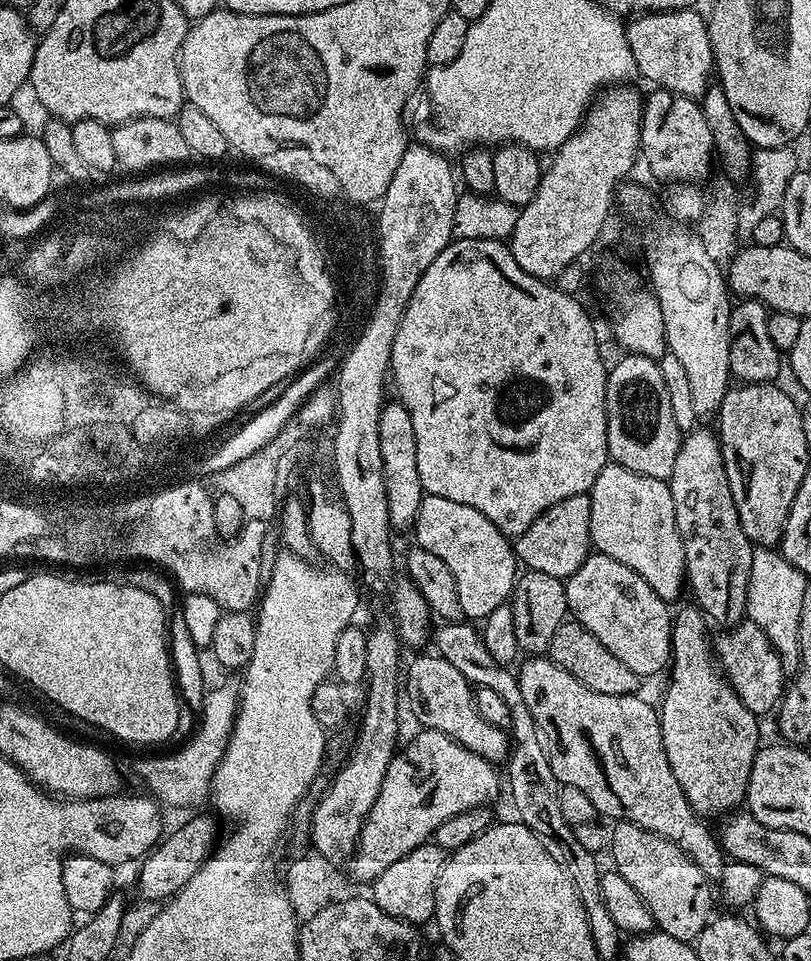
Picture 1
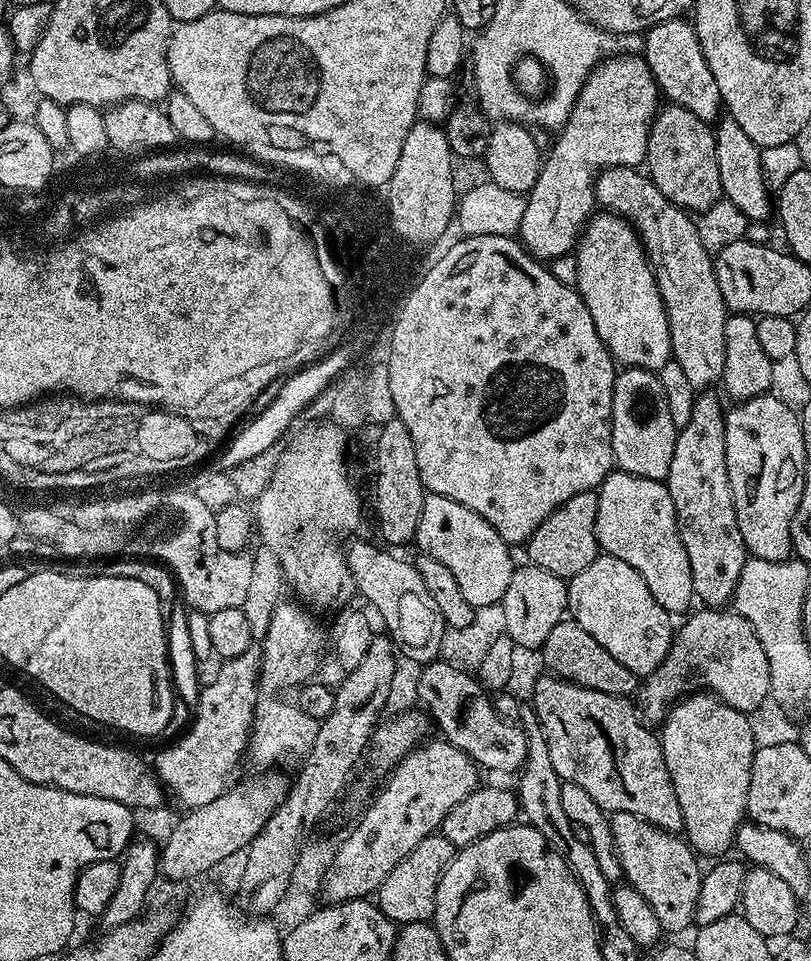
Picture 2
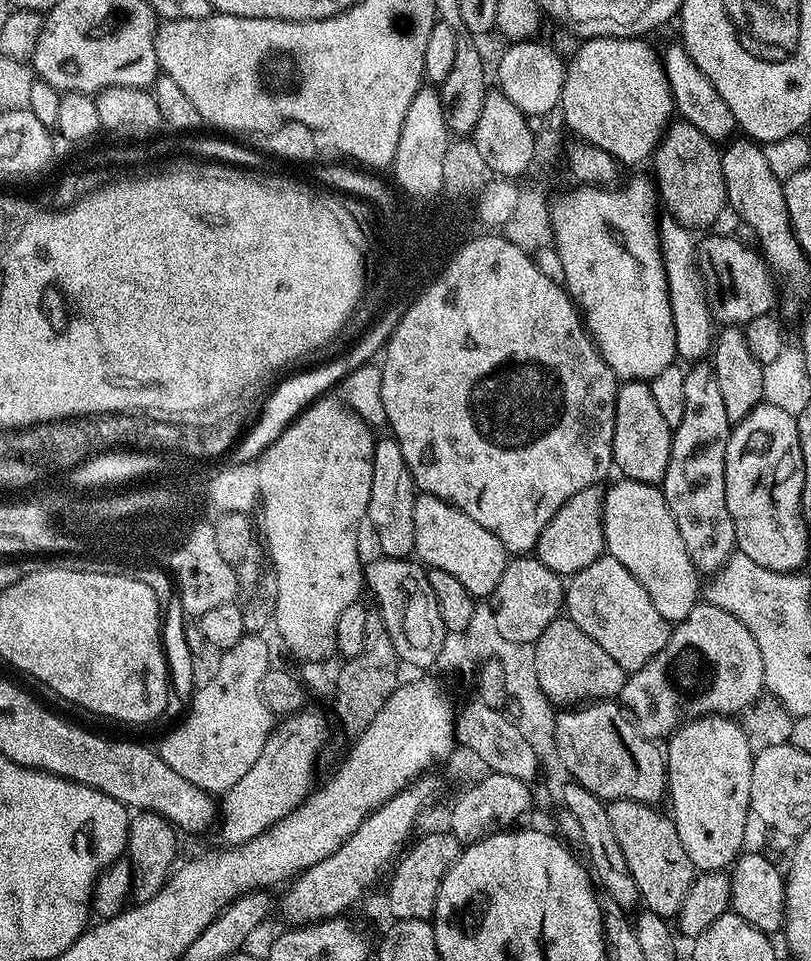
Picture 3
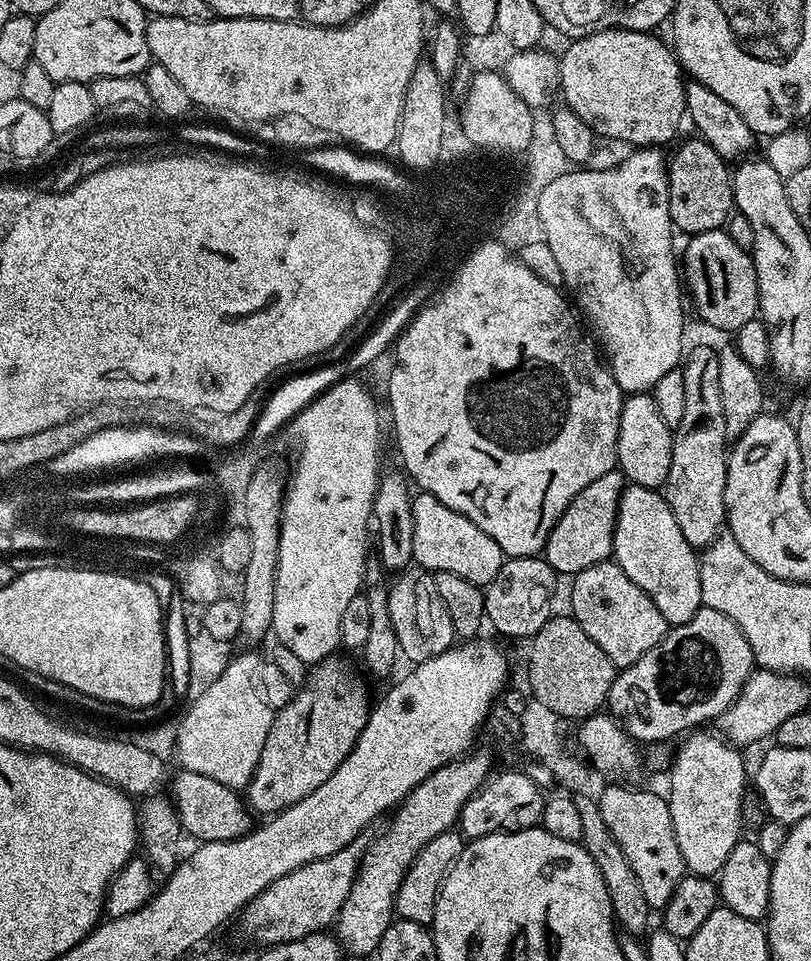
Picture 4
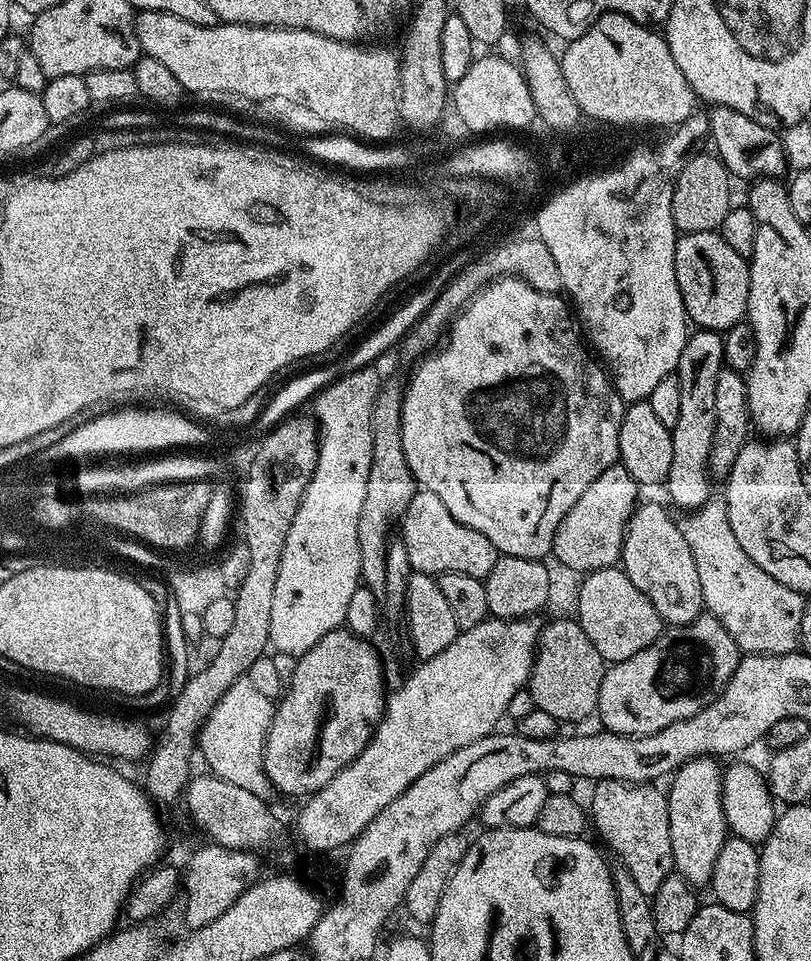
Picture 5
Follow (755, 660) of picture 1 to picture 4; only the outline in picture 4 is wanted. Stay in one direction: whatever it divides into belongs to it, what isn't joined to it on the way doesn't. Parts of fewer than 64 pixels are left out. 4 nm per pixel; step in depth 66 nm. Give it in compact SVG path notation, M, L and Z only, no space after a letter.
M701 606L690 622L669 627L654 650L646 650L638 662L617 671L606 708L641 745L668 742L671 736L679 737L707 725L707 720L715 721L736 701L753 671L746 634L726 614Z

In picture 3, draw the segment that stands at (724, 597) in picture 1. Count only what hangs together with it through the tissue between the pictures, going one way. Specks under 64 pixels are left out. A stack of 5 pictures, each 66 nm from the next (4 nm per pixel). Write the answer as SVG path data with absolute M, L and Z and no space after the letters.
M696 362L686 371L686 411L682 413L682 422L672 433L670 462L662 481L662 491L674 522L678 522L678 534L686 542L686 554L694 562L696 571L701 574L715 574L723 564L728 563L732 553L737 551L734 522L730 510L726 510L726 446L728 435L732 433L733 421L726 414L726 402L722 402L722 393L718 390L718 378L711 363Z

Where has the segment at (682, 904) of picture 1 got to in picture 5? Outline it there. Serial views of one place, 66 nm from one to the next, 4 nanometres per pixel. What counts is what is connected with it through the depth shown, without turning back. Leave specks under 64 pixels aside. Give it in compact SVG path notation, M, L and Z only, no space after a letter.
M597 780L590 824L604 839L603 847L617 856L619 863L649 898L674 872L674 854L670 846L668 798L652 784L624 784L621 780Z

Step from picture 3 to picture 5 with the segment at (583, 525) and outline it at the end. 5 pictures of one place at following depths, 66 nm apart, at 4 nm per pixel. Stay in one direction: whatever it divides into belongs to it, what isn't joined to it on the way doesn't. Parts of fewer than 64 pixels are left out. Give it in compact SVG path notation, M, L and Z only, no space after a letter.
M617 462L602 470L602 474L598 474L598 478L586 486L582 498L574 502L570 514L566 514L562 520L562 526L554 536L551 555L556 556L562 567L579 574L617 567L624 554L624 536L628 532L628 524L641 499L640 492L641 485L637 484L623 464Z

